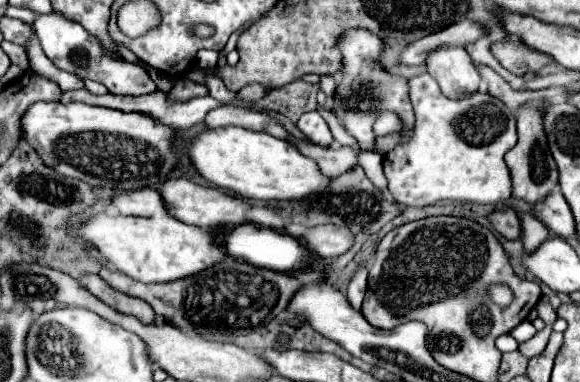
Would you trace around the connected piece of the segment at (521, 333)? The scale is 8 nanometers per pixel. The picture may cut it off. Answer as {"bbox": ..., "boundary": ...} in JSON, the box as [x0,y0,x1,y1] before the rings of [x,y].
{"bbox":[511,320,537,344],"boundary":[[[523,320],[517,328],[513,328],[513,330],[511,330],[511,336],[521,344],[521,342],[527,342],[529,338],[533,338],[533,336],[535,336],[535,332],[537,332],[537,330],[533,328],[533,324],[531,324],[529,320]]]}

